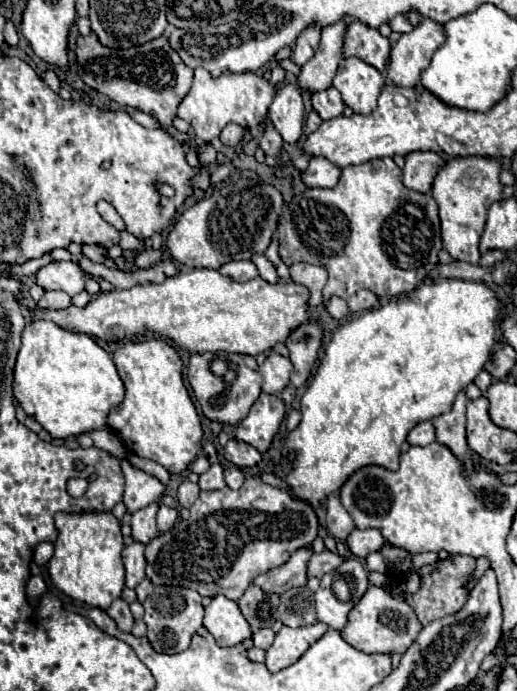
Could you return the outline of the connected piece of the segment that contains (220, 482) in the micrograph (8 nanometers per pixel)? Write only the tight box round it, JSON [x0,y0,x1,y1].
[199,464,225,490]

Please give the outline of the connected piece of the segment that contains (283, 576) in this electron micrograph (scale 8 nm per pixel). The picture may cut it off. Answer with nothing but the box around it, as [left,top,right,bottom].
[253,546,313,592]

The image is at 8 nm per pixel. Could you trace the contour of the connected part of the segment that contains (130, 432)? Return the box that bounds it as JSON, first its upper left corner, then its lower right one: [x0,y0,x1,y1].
[109,338,203,474]

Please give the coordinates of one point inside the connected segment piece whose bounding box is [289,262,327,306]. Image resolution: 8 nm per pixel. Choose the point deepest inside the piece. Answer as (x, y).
(313, 277)

